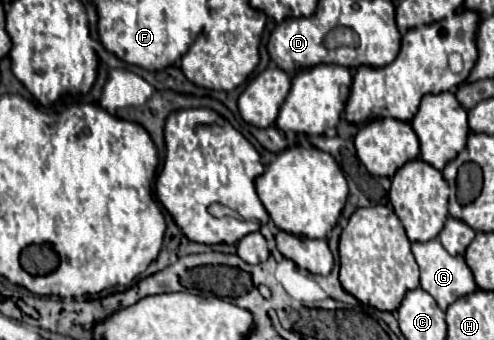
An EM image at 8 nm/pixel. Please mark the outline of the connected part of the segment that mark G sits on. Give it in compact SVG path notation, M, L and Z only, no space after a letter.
M431 239L427 243L413 243L413 255L421 269L421 287L437 301L437 305L445 311L455 299L469 295L477 289L477 283L473 279L471 269L467 267L465 259L461 255L449 255L445 247L439 243L439 239Z

